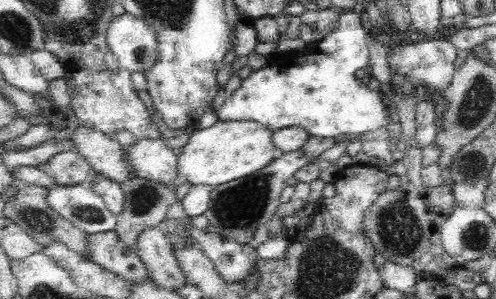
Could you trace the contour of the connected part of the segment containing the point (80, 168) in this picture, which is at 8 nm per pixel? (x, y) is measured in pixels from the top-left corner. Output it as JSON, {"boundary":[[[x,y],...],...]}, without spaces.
{"boundary":[[[72,149],[56,153],[44,163],[42,169],[55,185],[76,187],[87,184],[91,167],[78,150]]]}

